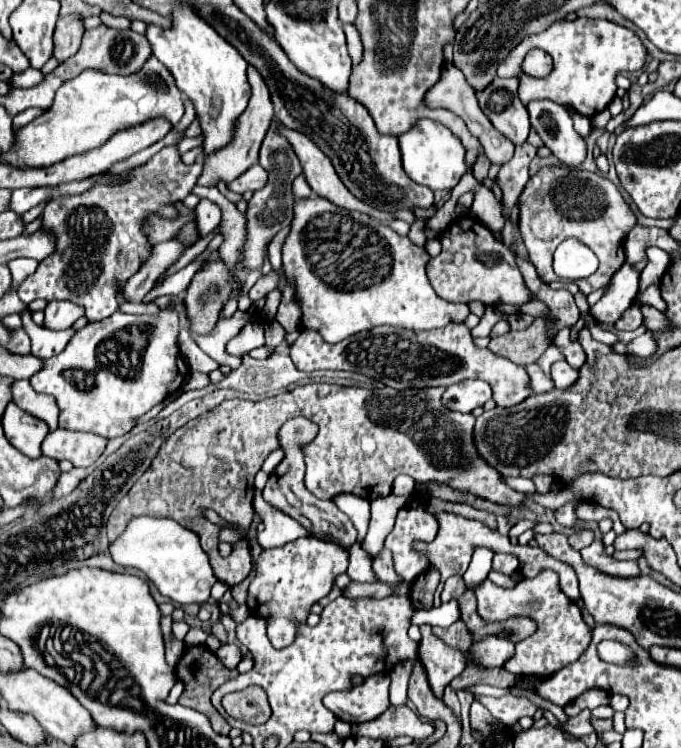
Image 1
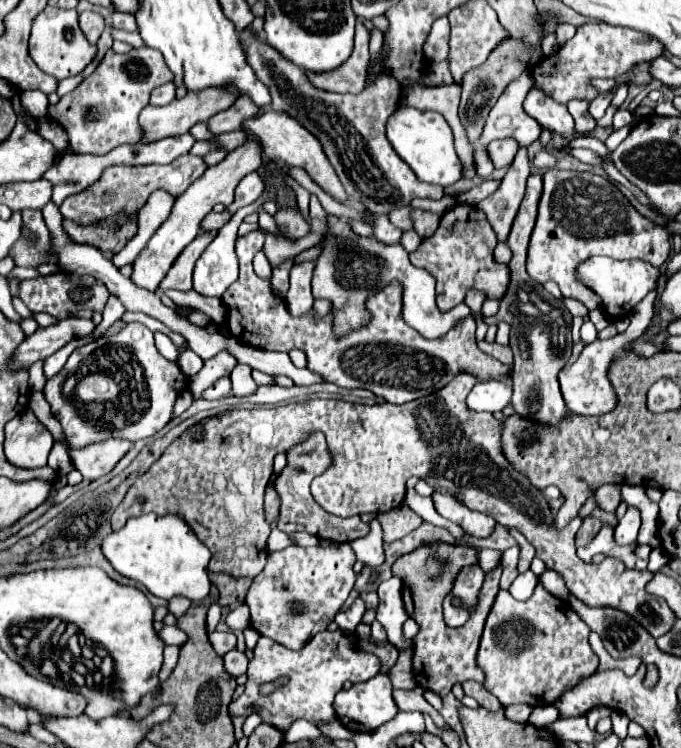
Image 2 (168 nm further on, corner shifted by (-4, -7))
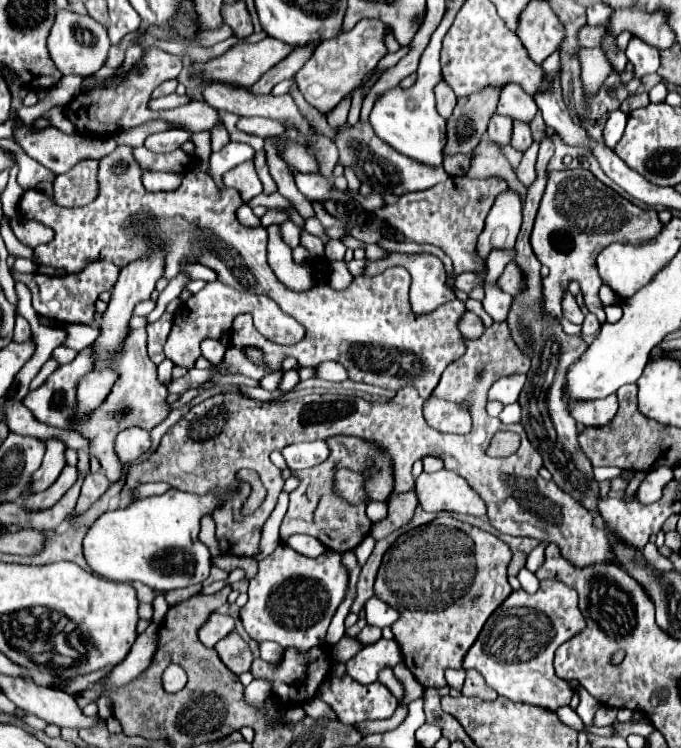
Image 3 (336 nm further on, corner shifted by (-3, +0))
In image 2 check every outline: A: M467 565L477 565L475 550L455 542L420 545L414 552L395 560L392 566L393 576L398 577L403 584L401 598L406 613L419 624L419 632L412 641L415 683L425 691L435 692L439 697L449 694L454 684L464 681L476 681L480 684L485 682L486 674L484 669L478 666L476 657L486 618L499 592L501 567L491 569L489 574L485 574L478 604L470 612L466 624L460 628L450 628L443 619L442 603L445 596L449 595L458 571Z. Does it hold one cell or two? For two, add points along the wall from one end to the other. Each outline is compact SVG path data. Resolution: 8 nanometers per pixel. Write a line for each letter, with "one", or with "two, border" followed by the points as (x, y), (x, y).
A: one

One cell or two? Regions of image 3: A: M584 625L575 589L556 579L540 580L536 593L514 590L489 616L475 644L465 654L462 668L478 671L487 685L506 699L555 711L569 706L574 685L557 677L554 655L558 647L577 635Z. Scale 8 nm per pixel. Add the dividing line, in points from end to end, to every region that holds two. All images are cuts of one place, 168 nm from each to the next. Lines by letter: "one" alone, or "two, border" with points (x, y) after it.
A: one

